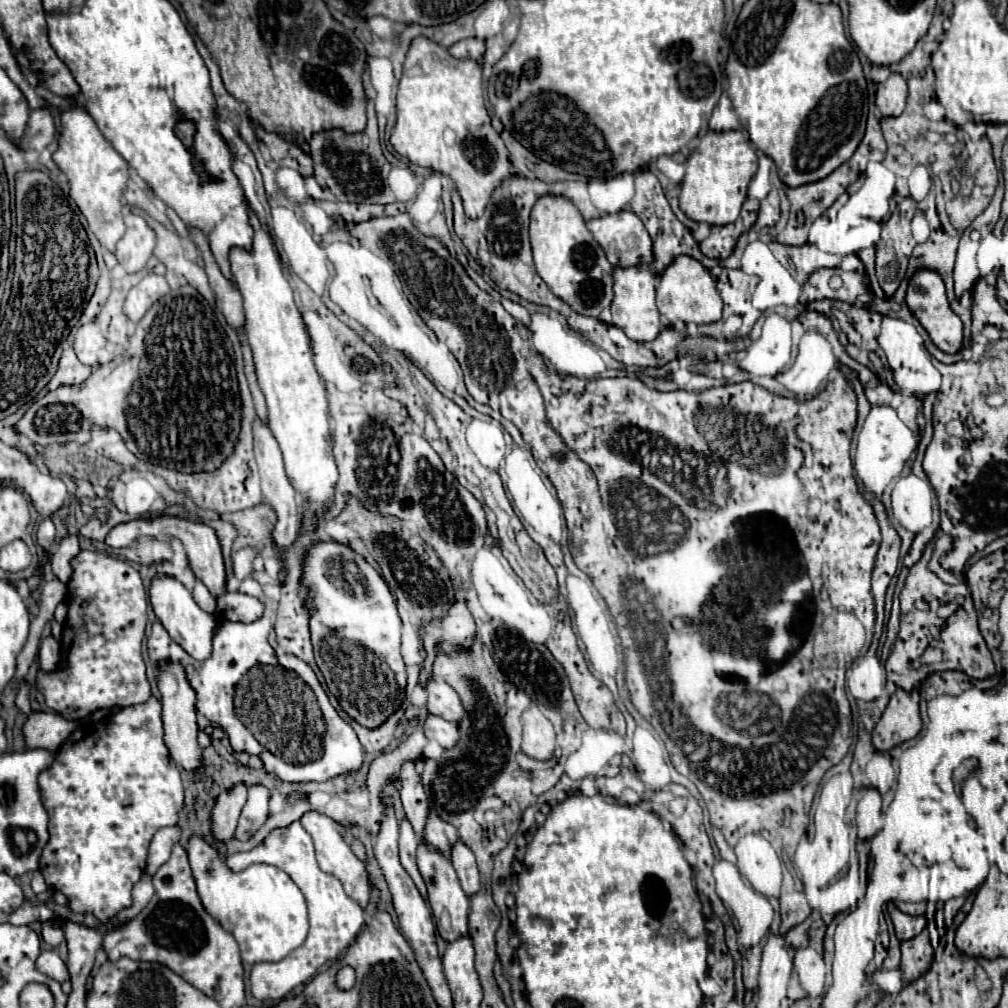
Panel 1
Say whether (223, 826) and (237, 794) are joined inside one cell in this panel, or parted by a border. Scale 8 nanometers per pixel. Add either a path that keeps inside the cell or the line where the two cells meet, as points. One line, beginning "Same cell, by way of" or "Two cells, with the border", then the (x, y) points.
Same cell, by way of (222, 809)

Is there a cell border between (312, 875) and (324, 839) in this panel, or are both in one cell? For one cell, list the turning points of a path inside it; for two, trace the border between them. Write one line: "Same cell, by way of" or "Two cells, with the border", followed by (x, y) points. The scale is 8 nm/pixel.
Two cells, with the border (300, 821), (304, 830), (308, 832), (313, 840), (315, 857), (320, 870), (337, 878), (342, 883), (346, 894), (365, 909)

